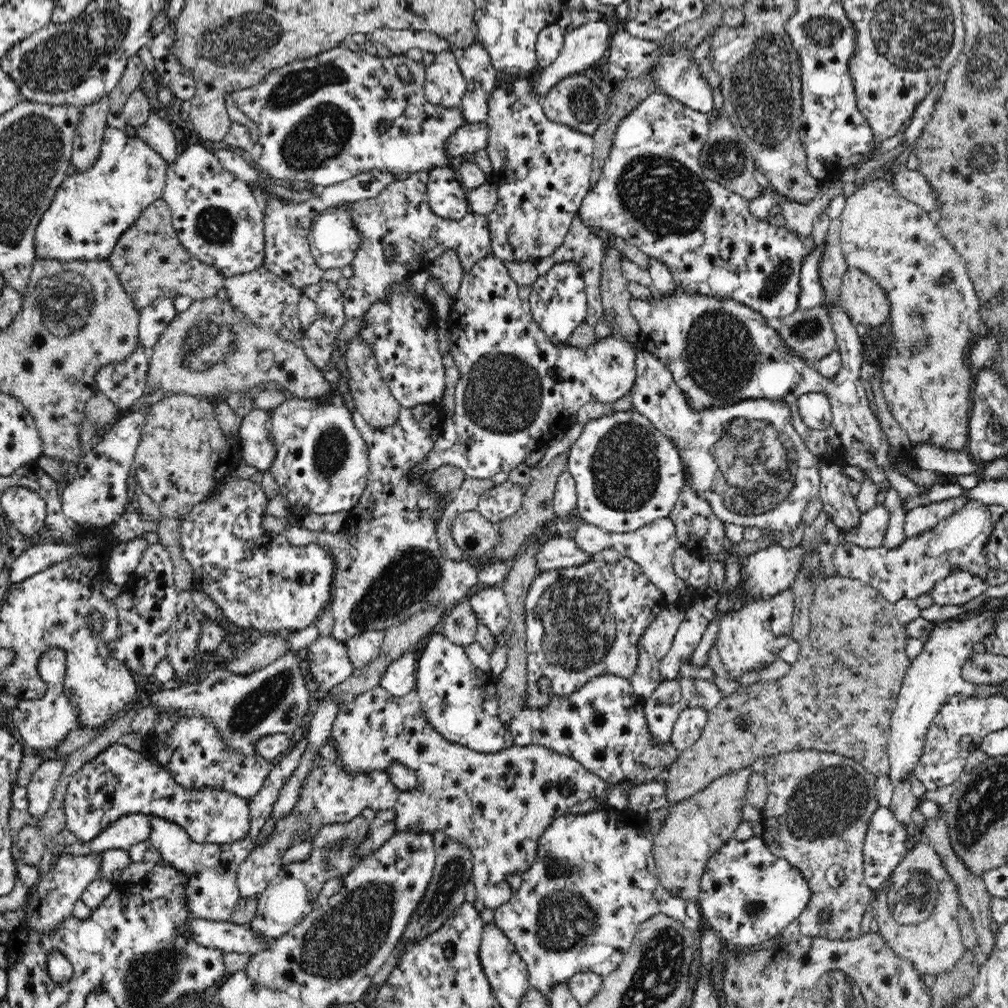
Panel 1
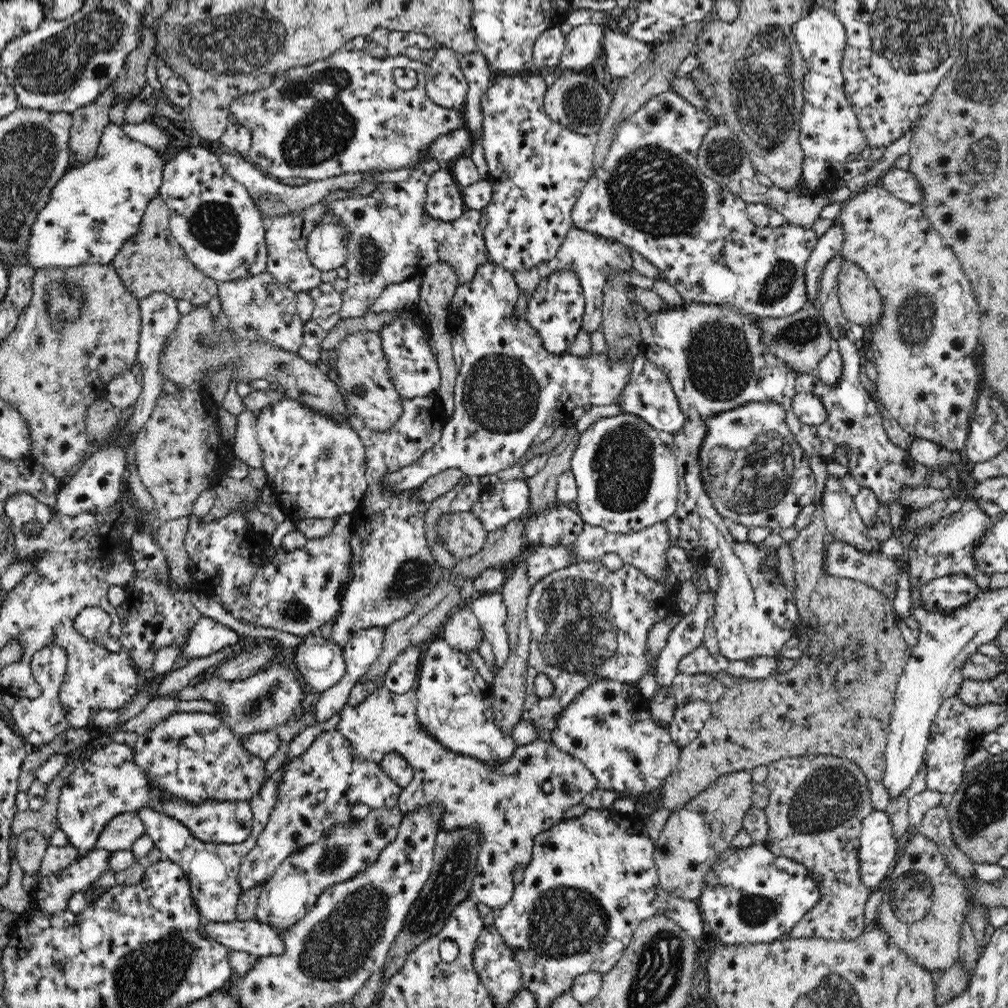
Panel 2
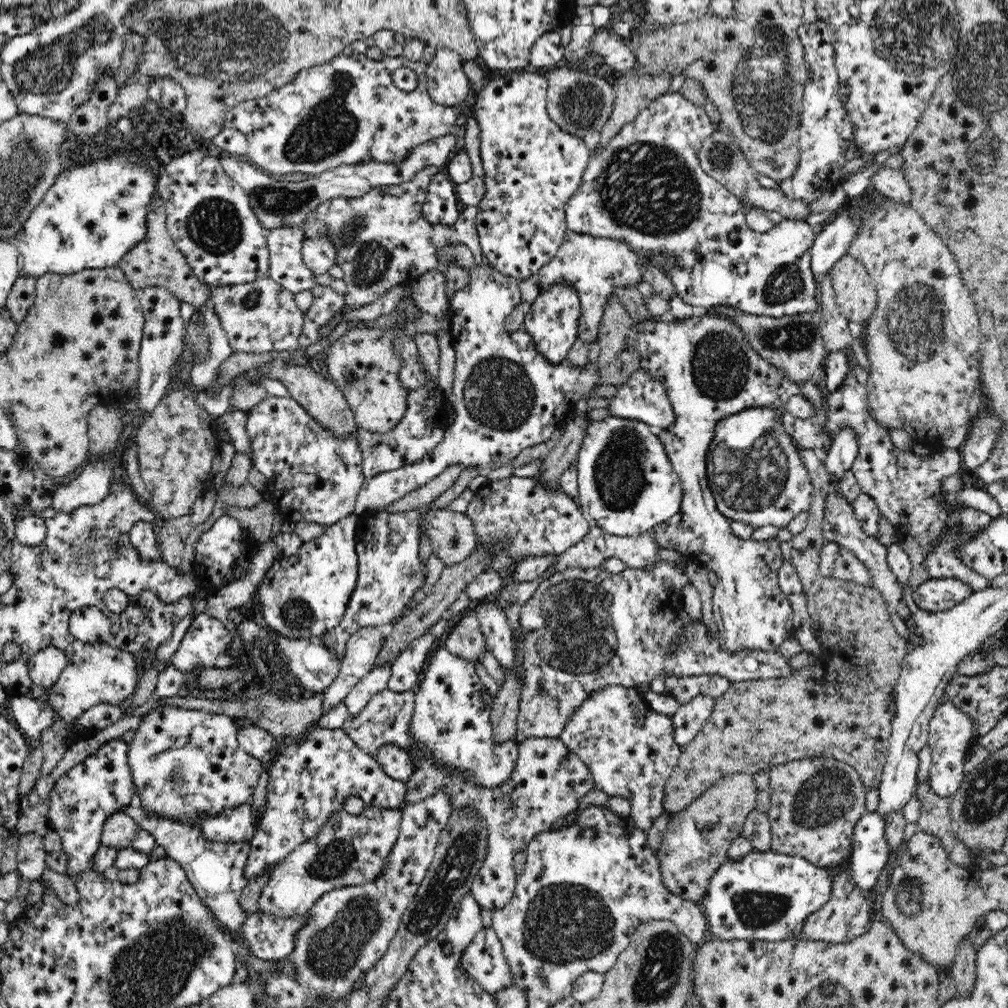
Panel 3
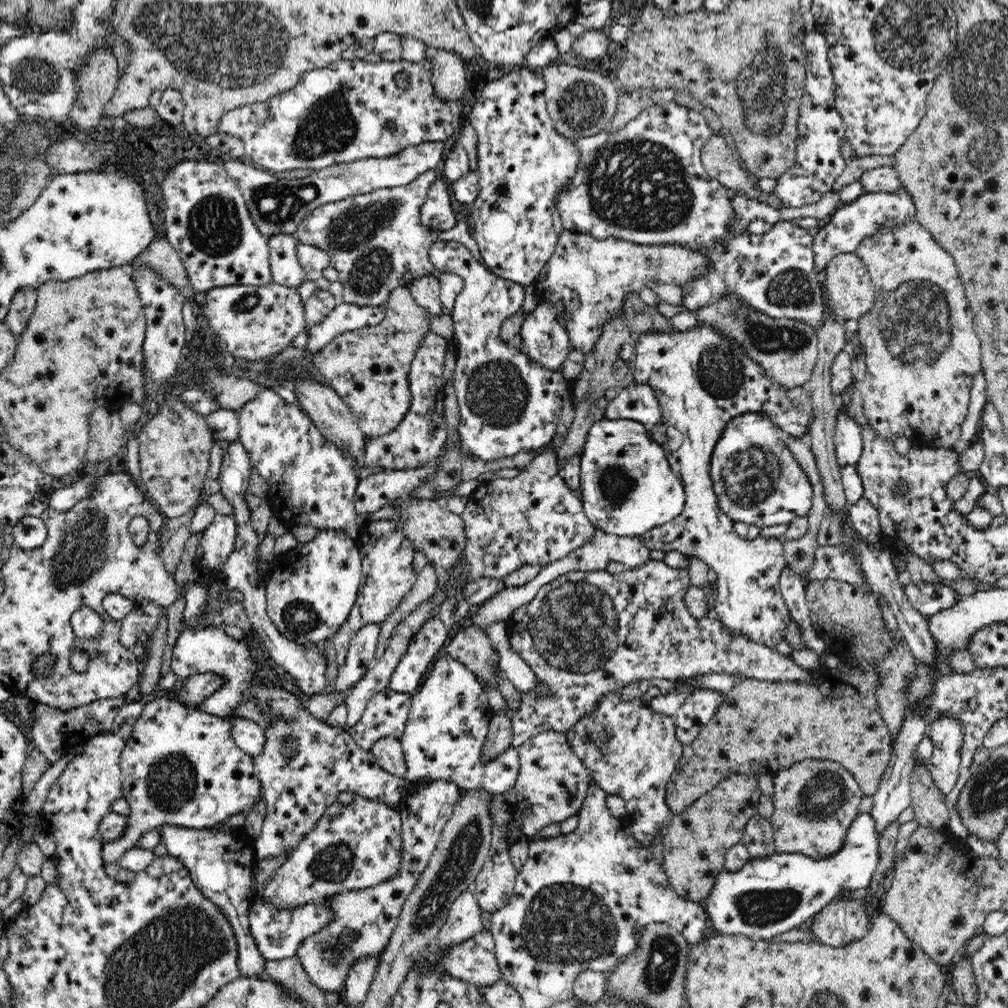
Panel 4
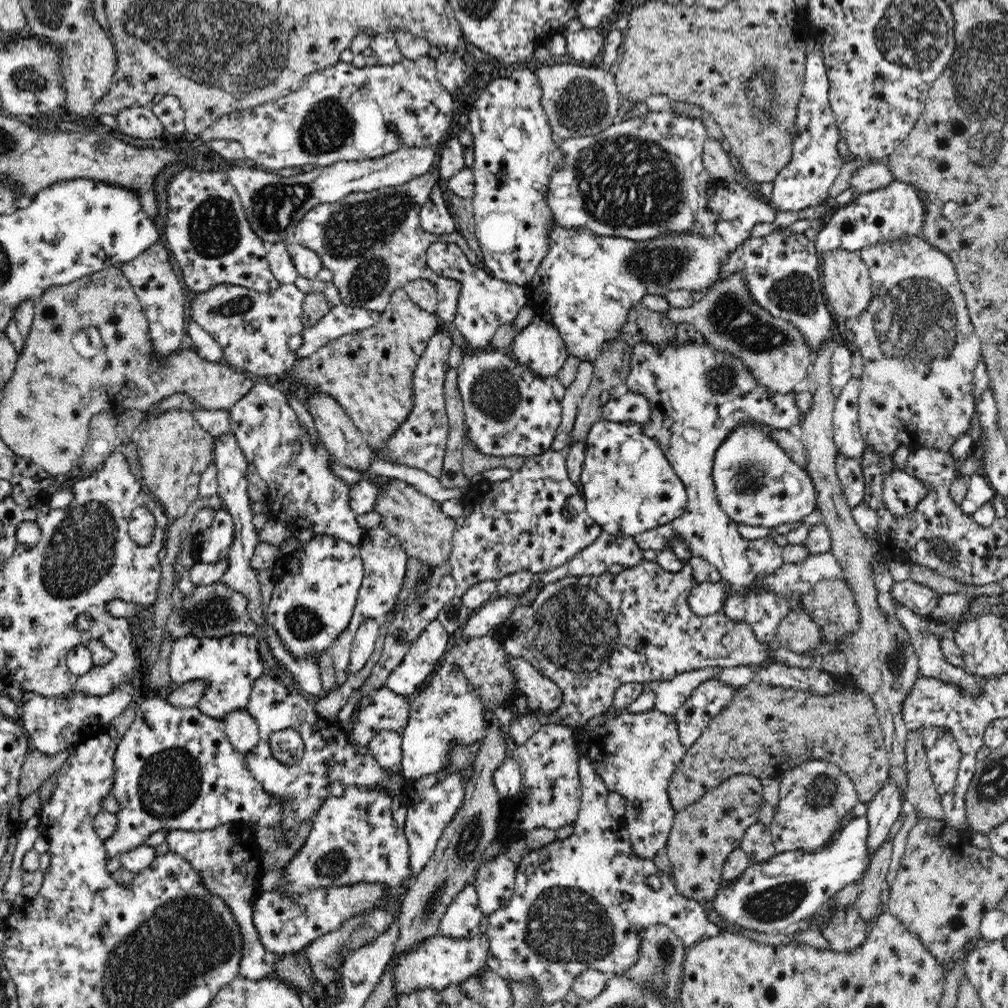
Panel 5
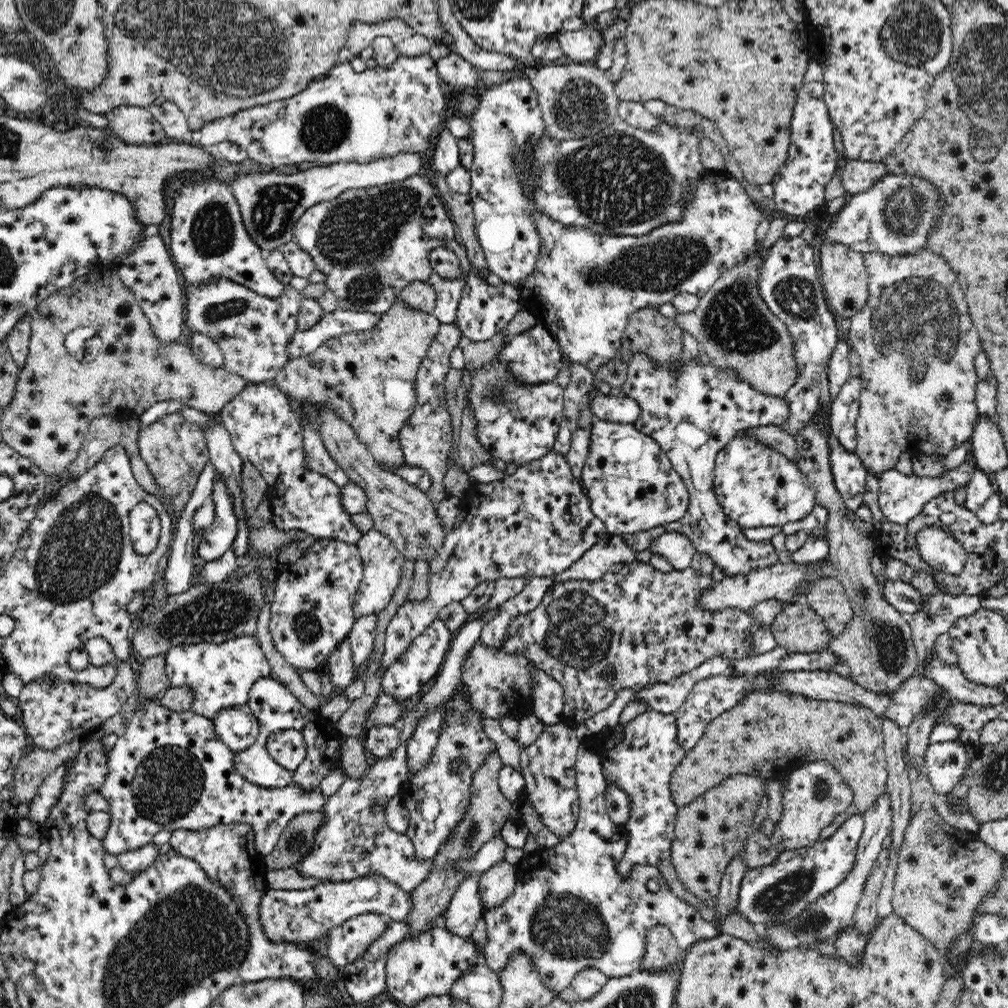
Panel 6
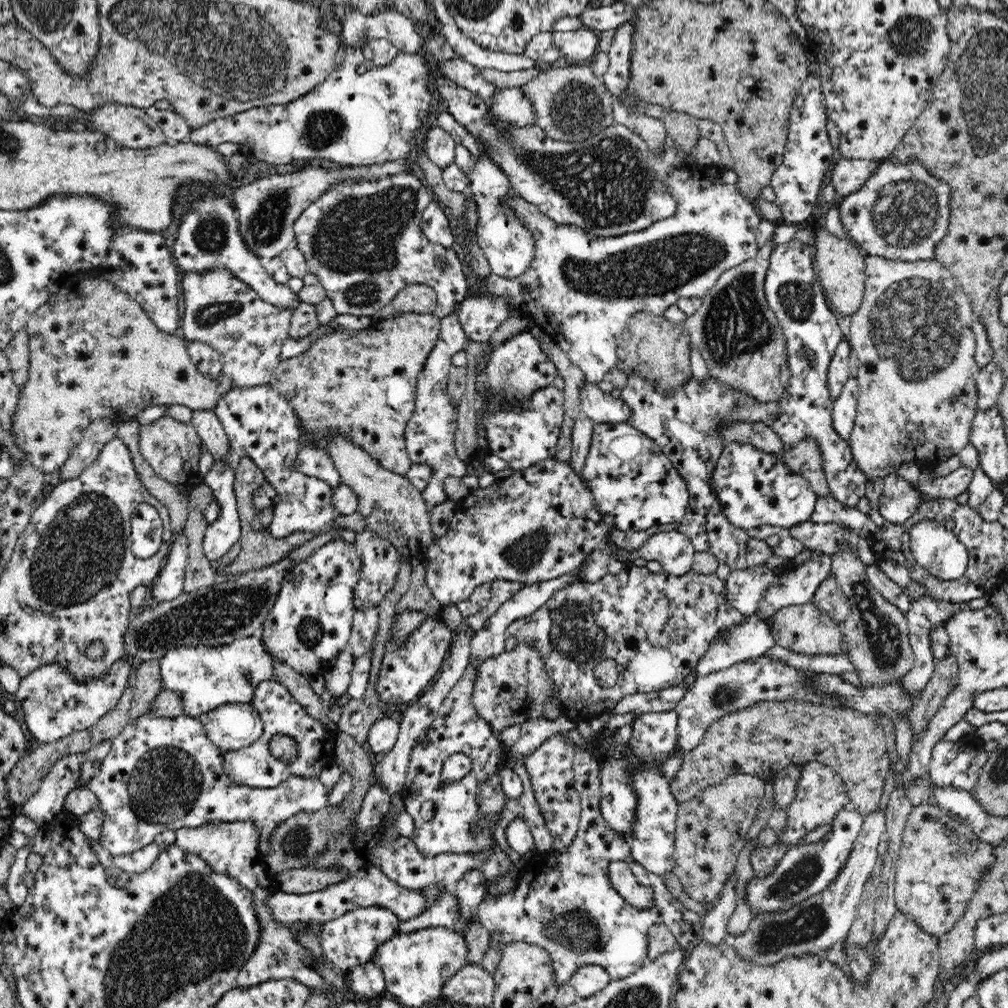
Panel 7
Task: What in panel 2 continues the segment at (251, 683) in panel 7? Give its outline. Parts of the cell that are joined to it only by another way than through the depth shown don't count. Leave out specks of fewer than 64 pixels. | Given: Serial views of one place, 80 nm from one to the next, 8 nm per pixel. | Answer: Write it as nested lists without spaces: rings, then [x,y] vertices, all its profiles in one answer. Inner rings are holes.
[[[202,616],[196,626],[190,630],[190,640],[181,652],[183,663],[194,658],[204,658],[225,647],[231,647],[239,644],[239,635],[230,628]]]

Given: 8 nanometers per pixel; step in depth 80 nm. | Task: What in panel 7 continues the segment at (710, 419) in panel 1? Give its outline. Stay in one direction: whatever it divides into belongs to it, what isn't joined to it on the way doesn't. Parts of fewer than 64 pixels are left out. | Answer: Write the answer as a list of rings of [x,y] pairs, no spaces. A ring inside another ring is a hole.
[[[586,383],[580,391],[581,413],[595,423],[627,423],[632,409],[621,398],[603,392],[597,384]],[[739,442],[727,443],[718,456],[716,468],[712,475],[712,487],[721,504],[725,517],[738,528],[745,531],[759,526],[780,526],[784,530],[790,526],[806,522],[814,512],[817,494],[812,490],[810,483],[800,474],[796,474],[777,455],[758,450],[751,444]]]

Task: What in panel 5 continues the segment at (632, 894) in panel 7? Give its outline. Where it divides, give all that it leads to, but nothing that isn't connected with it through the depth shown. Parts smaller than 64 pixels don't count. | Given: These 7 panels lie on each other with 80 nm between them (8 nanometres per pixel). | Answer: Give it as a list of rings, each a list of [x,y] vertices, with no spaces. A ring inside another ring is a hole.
[[[612,705],[606,710],[605,715],[607,718],[603,724],[592,726],[587,723],[579,726],[584,740],[584,742],[578,742],[578,744],[584,744],[580,746],[580,752],[594,763],[596,773],[604,781],[608,792],[615,792],[624,797],[626,812],[622,820],[629,832],[633,853],[640,858],[654,858],[662,848],[666,848],[666,842],[668,842],[668,834],[676,812],[670,805],[667,788],[687,748],[679,740],[673,715],[662,714],[652,707],[646,707],[642,712],[630,712],[625,708],[622,712],[616,713]]]

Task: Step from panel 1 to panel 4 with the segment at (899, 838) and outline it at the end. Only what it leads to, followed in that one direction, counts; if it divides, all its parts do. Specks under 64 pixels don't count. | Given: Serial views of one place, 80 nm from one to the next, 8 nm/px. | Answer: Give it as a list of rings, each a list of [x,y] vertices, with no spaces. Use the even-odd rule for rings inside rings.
[[[860,813],[852,822],[842,848],[834,856],[816,860],[804,854],[750,856],[740,870],[722,868],[710,895],[703,901],[713,935],[744,935],[771,941],[779,934],[804,927],[843,889],[858,894],[870,886],[880,860],[880,832],[870,813]]]

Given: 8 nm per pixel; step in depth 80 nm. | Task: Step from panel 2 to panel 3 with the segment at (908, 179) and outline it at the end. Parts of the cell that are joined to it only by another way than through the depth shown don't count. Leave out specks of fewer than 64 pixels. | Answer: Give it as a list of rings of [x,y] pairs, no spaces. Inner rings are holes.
[[[888,167],[880,169],[872,177],[872,190],[879,191],[898,203],[912,202],[912,189],[900,169]]]

